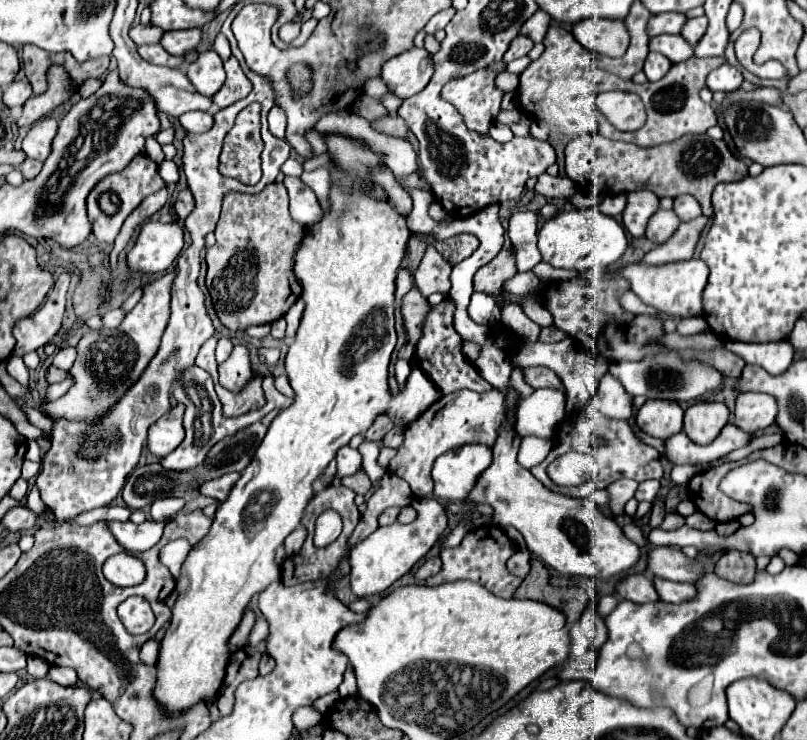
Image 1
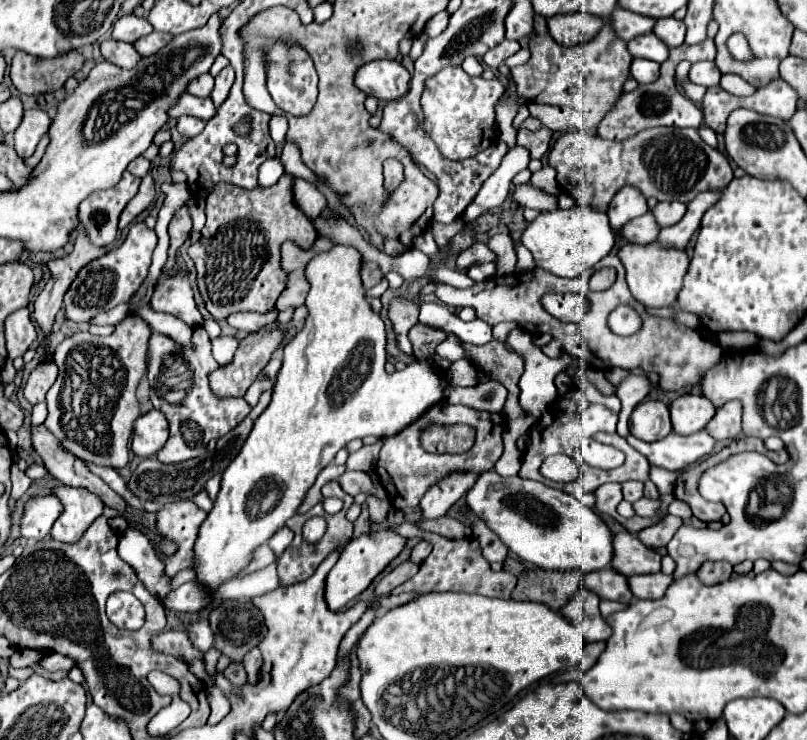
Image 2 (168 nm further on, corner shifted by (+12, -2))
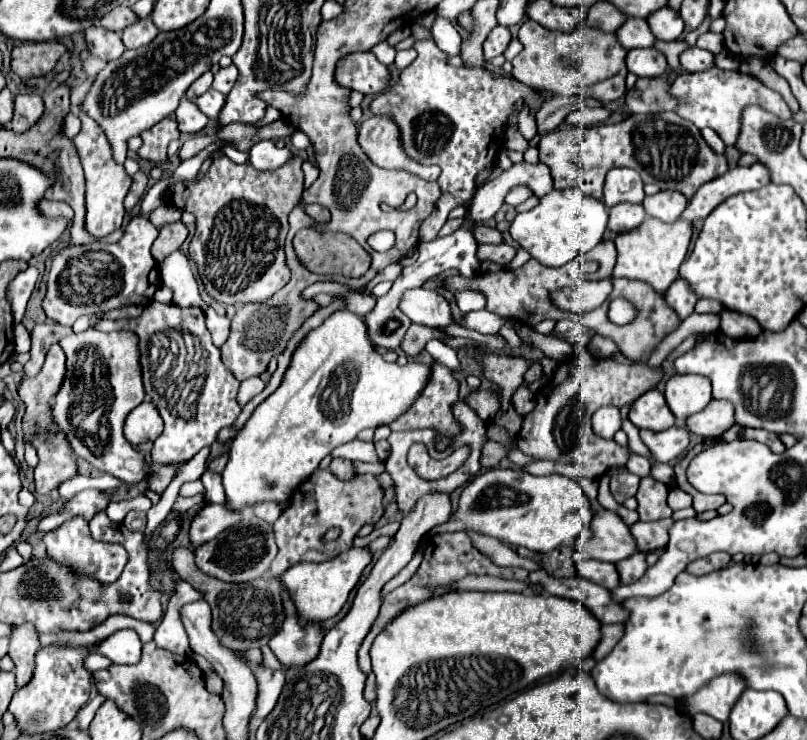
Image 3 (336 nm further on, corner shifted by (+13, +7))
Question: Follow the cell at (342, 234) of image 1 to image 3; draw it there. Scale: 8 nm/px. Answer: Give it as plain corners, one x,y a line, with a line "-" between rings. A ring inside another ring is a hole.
350,310
332,312
296,346
278,390
254,410
246,426
234,438
228,452
228,464
222,472
226,506
230,510
244,512
260,502
288,502
294,490
306,478
310,478
320,460
328,456
336,446
356,438
364,428
378,428
400,418
428,386
430,372
432,368
422,362
408,362
406,366
386,362
370,342
362,316

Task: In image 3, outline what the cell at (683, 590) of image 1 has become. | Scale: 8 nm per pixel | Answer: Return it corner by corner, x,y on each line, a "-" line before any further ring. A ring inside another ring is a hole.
634,554
632,558
626,558
624,562
616,564
618,568
618,574
620,574
620,582
622,584
632,584
632,582
638,582
646,570
648,570
648,564
646,564
646,554

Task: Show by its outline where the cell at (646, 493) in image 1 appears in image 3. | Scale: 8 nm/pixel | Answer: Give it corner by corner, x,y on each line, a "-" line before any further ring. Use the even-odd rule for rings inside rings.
624,470
622,474
612,476
610,490
612,490
614,498
622,504
626,498
630,498
630,496
634,496
638,492
638,484
640,484
640,478
636,474

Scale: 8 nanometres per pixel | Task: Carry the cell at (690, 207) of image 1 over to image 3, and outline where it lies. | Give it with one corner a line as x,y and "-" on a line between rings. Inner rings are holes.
674,190
646,196
642,202
648,216
664,220
664,222
676,222
680,218
680,214
684,212
686,204
688,204
688,200
684,198
684,194
674,192

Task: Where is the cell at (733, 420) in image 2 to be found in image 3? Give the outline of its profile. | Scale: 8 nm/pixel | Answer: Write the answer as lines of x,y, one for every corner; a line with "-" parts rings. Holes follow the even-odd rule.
712,400
700,414
686,420
692,434
704,438
720,438
734,426
734,406
728,400

